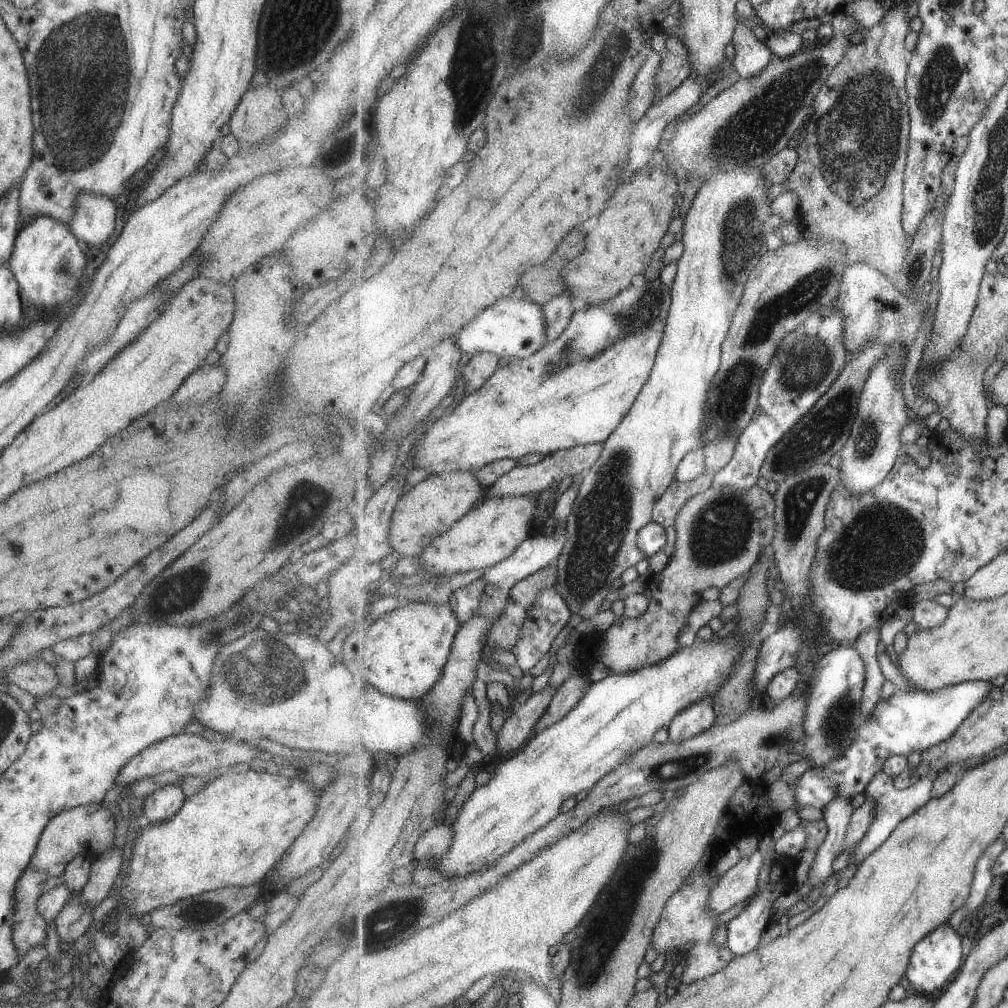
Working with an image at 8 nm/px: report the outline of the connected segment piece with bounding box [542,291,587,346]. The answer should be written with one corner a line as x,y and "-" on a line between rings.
567,291
542,305
546,316
545,346
555,343
563,335
573,314
581,310
585,304
585,300
573,299

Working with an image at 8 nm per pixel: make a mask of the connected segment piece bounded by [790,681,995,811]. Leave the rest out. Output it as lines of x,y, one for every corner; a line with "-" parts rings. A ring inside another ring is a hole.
965,681
959,685
950,685
935,691
902,692
896,690
893,696
887,700
881,700
868,718
864,718
850,748
843,750
838,758
830,761
826,766
811,768
800,777
795,778
795,782
790,785
790,788
794,791
793,797
796,808
814,807
823,811
835,800
855,798
857,794
865,793
873,778
884,771
884,765
889,758
898,755
909,755
911,752
926,751
933,748
933,746
937,746
937,744
941,744
941,742
955,734
955,730
963,724
963,720
971,714
971,710
993,691
995,685
991,686
989,682

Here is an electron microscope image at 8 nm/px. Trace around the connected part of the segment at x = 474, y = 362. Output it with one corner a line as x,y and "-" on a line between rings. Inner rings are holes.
482,353
471,358
464,368
460,383
466,385
467,396
477,393
499,368
499,358
495,354

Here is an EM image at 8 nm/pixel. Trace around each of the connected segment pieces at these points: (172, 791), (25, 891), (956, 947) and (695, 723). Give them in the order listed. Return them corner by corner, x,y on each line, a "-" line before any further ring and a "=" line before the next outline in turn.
168,785
144,798
144,820
149,825
166,822
184,804
186,797
179,785
=
27,866
19,876
14,889
12,944
19,958
36,946
44,947
46,924
36,910
37,898
42,894
42,883
47,875
=
943,924
918,943
906,977
916,993
932,997
941,992
949,984
949,980
953,982
957,978
957,972
962,970
961,966
963,967
965,962
961,950
961,936
949,924
=
713,697
694,703
687,711
681,712
668,727
668,739
675,745
683,744
696,735
703,734
718,724

